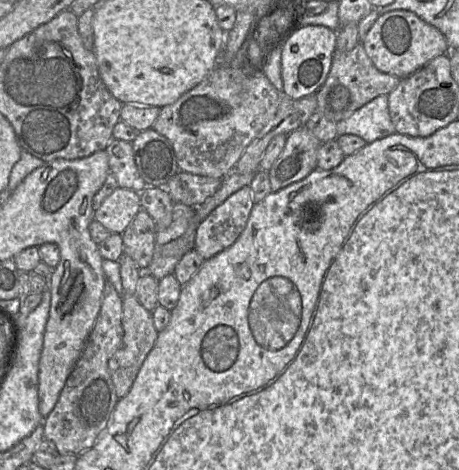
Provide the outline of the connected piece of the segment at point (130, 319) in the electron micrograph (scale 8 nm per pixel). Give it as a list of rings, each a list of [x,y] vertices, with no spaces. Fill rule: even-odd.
[[[135,294],[122,295],[122,329],[123,338],[119,349],[108,362],[111,379],[118,398],[123,398],[129,392],[144,360],[153,348],[158,337],[152,313],[145,309]]]

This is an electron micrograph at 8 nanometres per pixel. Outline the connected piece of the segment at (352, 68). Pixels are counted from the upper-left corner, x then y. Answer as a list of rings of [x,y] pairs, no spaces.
[[[358,43],[351,51],[335,50],[332,65],[323,85],[316,91],[317,109],[328,119],[339,122],[350,117],[361,108],[380,95],[388,95],[399,84],[400,78],[379,71],[363,45]]]

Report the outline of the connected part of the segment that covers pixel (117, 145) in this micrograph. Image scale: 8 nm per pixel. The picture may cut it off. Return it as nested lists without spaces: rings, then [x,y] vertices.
[[[112,138],[105,149],[110,172],[120,188],[141,192],[147,185],[139,175],[133,154],[132,143]]]

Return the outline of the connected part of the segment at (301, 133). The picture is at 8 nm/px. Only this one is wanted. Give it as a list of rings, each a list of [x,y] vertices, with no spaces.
[[[305,126],[287,135],[284,149],[268,170],[271,192],[277,192],[288,185],[307,177],[317,167],[317,150],[322,143]]]

